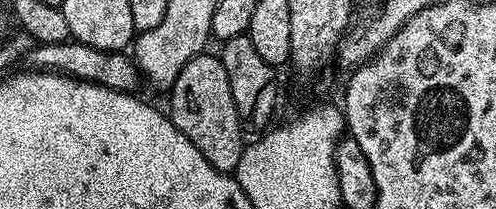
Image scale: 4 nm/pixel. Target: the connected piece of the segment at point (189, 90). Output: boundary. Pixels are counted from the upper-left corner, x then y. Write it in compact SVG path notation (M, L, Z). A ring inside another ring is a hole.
M210 52L198 54L184 68L180 68L180 76L170 86L170 110L168 117L177 130L196 144L212 164L212 168L223 172L237 171L240 156L244 149L242 130L244 123L236 112L236 100L232 100L232 84L228 84L228 72L224 72L221 57L210 55Z

